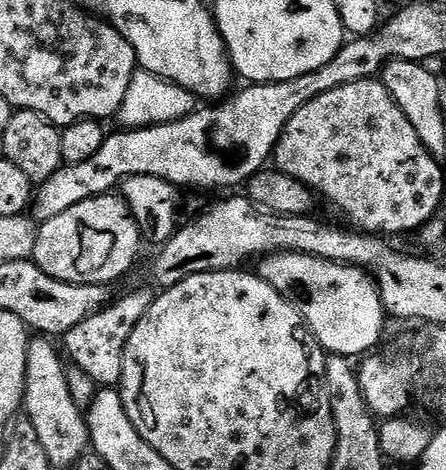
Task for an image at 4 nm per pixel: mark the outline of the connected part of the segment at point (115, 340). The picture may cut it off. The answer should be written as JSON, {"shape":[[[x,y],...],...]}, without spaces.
{"shape":[[[126,293],[119,301],[118,298],[111,300],[99,313],[93,313],[88,319],[84,319],[84,323],[78,323],[76,327],[69,329],[64,335],[64,353],[69,364],[84,371],[84,375],[91,377],[95,386],[117,386],[122,380],[124,347],[132,331],[136,331],[136,323],[140,323],[140,319],[149,309],[151,300],[151,294]]]}

